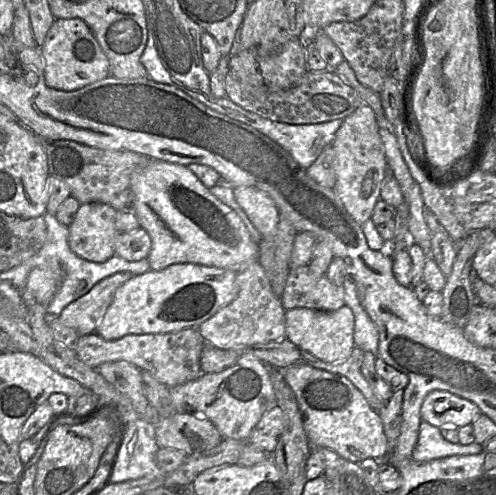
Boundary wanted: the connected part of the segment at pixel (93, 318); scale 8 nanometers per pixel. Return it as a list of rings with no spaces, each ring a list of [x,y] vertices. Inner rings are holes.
[[[118,272],[96,283],[86,294],[67,305],[58,319],[80,336],[93,334],[113,300],[115,291],[135,275]]]

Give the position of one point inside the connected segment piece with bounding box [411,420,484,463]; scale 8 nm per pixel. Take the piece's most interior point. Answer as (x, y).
(431, 445)

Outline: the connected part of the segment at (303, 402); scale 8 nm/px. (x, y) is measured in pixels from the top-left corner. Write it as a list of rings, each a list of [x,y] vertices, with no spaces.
[[[306,364],[285,368],[283,376],[295,395],[304,431],[313,447],[330,449],[356,464],[365,459],[383,460],[391,453],[380,415],[346,377]]]

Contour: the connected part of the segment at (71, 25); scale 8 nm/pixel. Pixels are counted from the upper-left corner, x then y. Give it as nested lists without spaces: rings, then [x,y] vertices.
[[[79,18],[55,19],[47,32],[40,52],[48,87],[72,91],[110,75],[109,61],[89,26]]]

